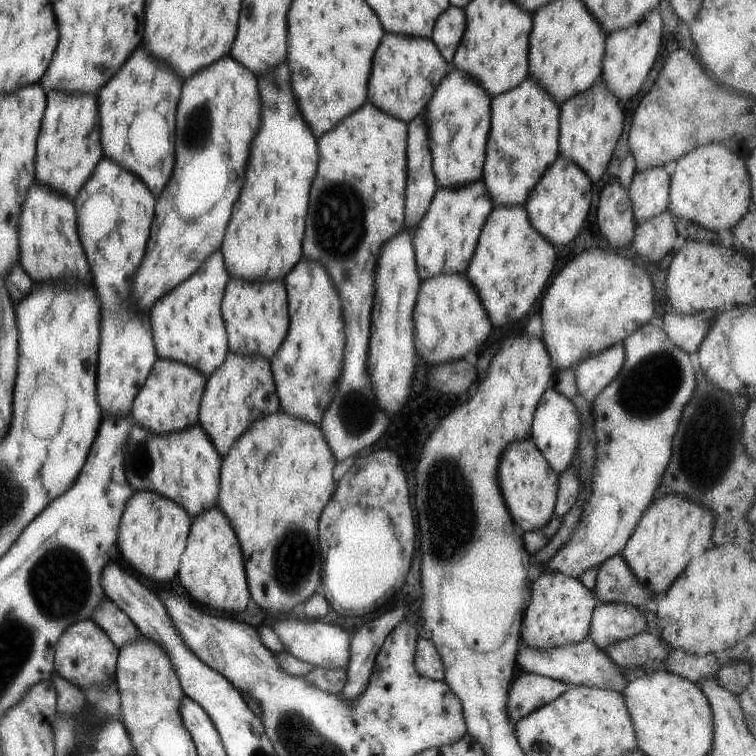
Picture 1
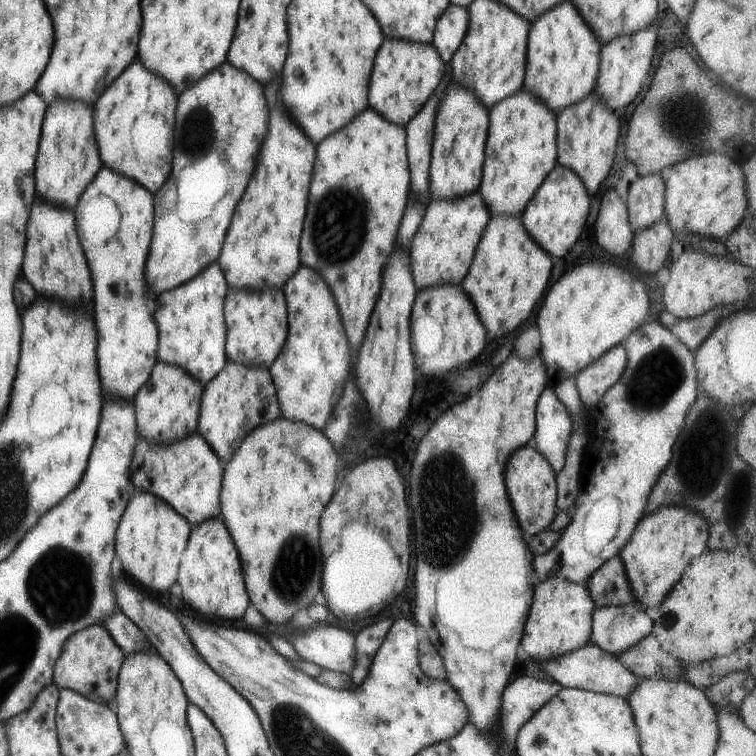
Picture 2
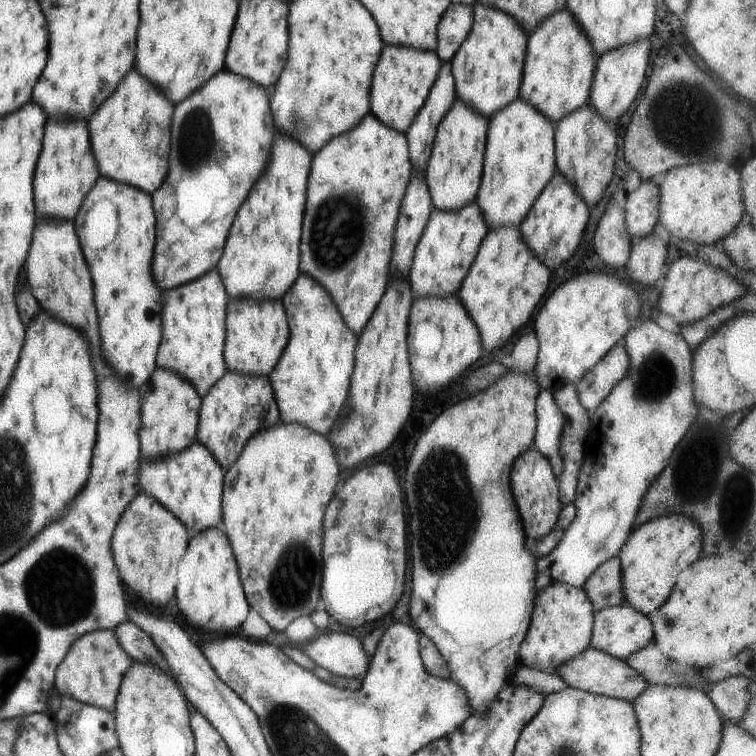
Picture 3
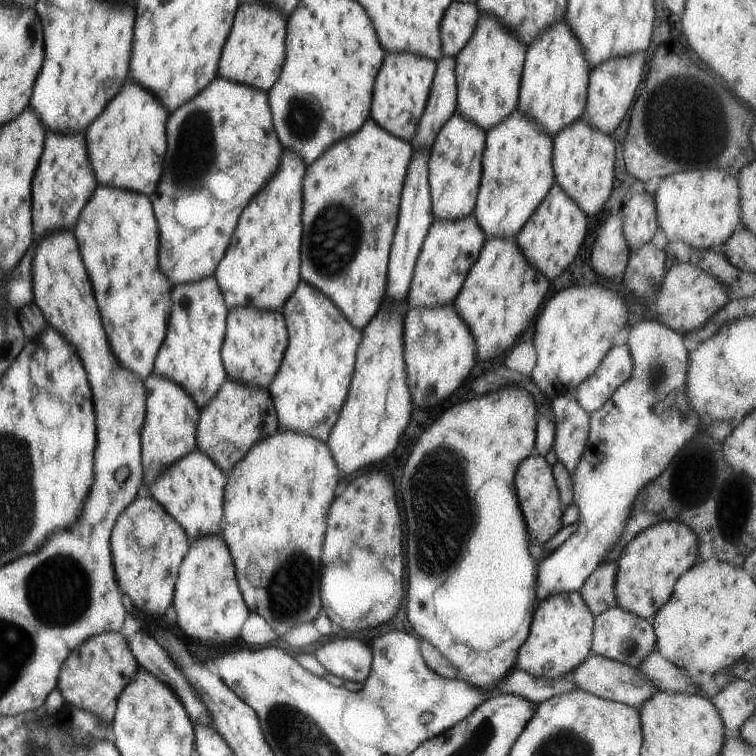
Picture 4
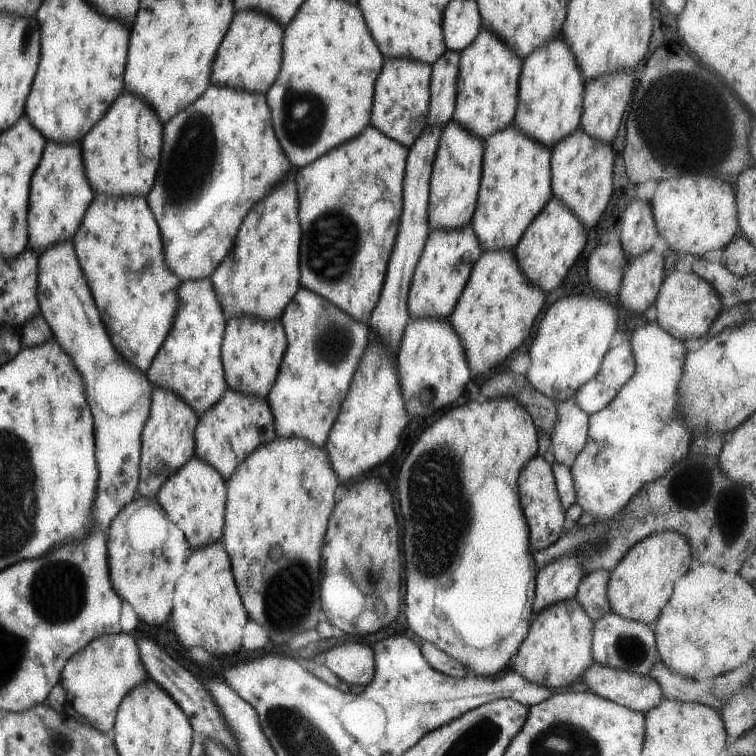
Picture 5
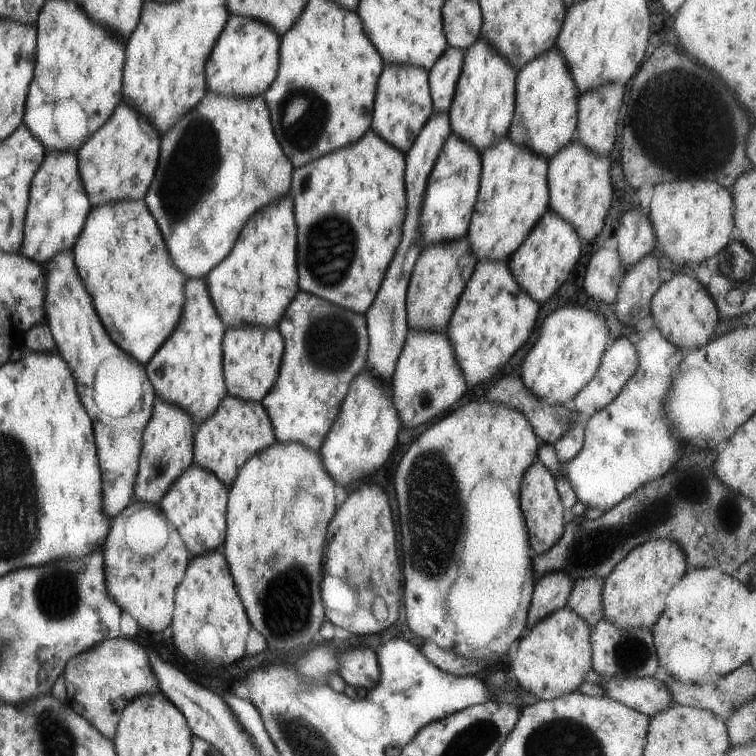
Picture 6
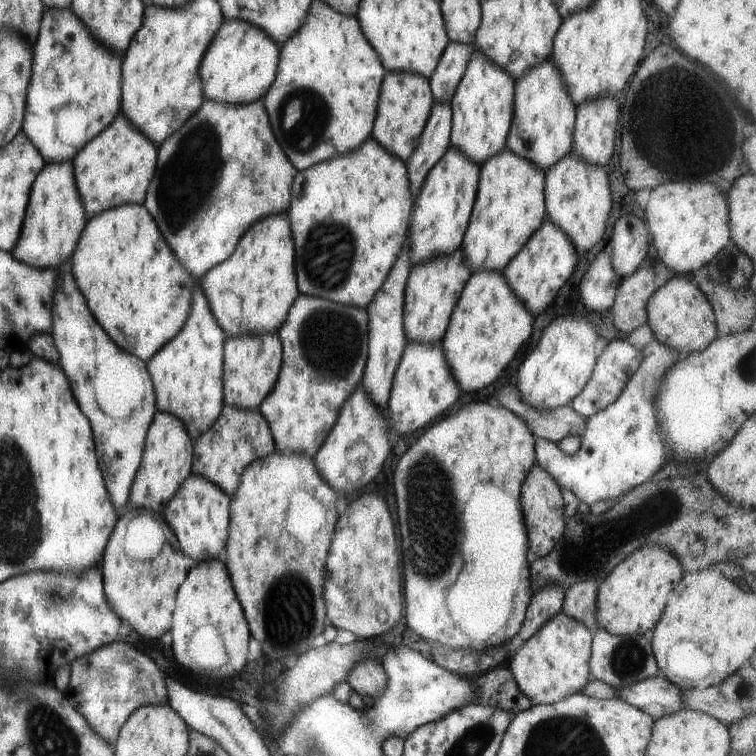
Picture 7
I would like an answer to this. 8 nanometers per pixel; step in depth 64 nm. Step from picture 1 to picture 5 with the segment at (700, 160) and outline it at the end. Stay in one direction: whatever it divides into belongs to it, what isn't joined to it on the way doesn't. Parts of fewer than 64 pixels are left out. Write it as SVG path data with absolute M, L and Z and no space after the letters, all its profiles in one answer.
M690 174L663 179L657 182L649 203L656 231L666 240L668 248L686 252L694 258L701 257L708 250L722 249L738 232L733 186L717 177Z

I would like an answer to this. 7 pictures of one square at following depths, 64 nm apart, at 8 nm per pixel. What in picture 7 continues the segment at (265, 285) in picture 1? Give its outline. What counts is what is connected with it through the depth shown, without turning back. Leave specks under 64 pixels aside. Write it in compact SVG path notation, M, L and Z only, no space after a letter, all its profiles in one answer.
M249 333L224 340L222 346L222 401L238 409L257 409L271 392L282 361L282 346L277 333Z

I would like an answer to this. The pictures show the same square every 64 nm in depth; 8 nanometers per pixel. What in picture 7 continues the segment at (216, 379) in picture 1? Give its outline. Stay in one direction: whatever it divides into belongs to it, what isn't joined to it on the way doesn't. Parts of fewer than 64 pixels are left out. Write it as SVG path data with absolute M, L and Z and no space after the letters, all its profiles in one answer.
M223 404L215 422L193 441L190 469L193 475L204 477L231 496L239 484L243 469L275 450L266 420L257 409L238 409Z

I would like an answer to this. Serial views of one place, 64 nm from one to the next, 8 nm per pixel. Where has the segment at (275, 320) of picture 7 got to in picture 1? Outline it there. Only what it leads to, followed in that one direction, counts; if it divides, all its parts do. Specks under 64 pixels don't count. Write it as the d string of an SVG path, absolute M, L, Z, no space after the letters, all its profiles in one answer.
M285 61L256 79L261 98L261 128L253 138L253 146L249 146L245 184L233 204L221 254L231 278L275 281L283 278L301 256L307 194L317 168L317 142L297 114L297 106L289 94Z

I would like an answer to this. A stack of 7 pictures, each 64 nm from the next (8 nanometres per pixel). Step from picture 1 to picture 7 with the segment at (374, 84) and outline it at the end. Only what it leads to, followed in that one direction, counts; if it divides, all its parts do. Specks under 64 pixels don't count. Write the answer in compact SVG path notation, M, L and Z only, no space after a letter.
M386 71L380 82L375 124L371 136L387 150L388 153L405 161L417 146L419 135L427 122L434 102L428 80L414 73L403 71Z

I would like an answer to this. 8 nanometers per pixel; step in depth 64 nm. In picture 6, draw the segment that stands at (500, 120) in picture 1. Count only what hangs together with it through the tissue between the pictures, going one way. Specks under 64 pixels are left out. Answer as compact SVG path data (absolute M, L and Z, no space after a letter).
M507 136L480 154L476 201L466 240L476 260L509 260L532 226L548 210L547 161L514 145Z

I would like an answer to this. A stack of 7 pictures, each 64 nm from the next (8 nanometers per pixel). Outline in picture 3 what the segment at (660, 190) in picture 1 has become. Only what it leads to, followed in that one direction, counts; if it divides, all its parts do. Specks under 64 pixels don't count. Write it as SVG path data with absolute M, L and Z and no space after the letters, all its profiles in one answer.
M650 179L641 180L637 188L628 188L624 193L625 226L631 239L644 237L652 232L658 221L658 186L653 186Z

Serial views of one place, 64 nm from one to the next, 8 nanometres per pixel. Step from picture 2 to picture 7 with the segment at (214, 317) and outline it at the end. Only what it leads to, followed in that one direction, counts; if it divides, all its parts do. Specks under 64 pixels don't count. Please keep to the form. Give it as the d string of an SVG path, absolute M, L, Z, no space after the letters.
M193 288L193 302L185 326L146 362L154 388L156 410L181 419L193 441L215 422L224 404L221 378L223 343L221 328L213 322L201 290Z

